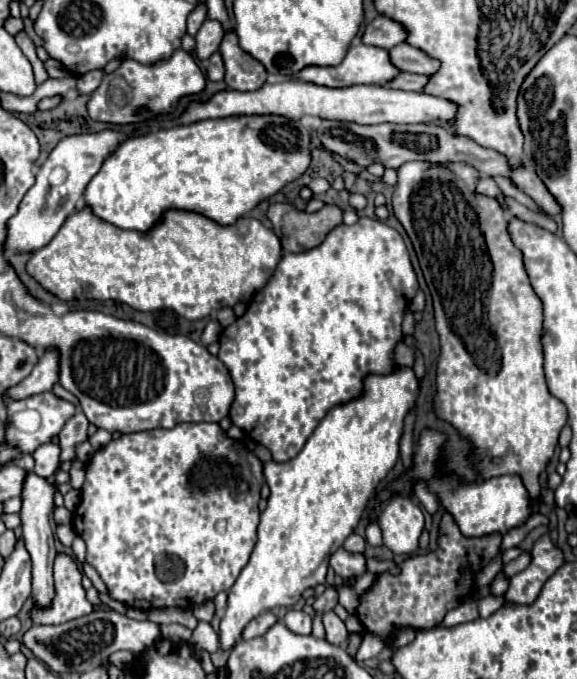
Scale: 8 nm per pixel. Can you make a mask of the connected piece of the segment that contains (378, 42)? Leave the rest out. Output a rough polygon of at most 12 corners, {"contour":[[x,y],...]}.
{"contour":[[379,15],[367,25],[365,45],[391,49],[407,33],[399,23]]}

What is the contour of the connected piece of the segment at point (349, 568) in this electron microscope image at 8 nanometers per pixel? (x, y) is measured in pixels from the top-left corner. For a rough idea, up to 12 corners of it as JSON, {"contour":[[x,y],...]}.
{"contour":[[339,547],[329,565],[341,579],[359,577],[365,557]]}

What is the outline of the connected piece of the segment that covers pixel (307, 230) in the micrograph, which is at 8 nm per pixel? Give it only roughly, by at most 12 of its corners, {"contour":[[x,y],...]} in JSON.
{"contour":[[269,207],[269,221],[285,253],[323,243],[341,225],[341,209],[295,211]]}

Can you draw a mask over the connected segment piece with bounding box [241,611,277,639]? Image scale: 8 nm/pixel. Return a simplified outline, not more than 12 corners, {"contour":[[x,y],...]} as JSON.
{"contour":[[271,611],[251,619],[241,631],[243,639],[263,635],[277,619]]}

